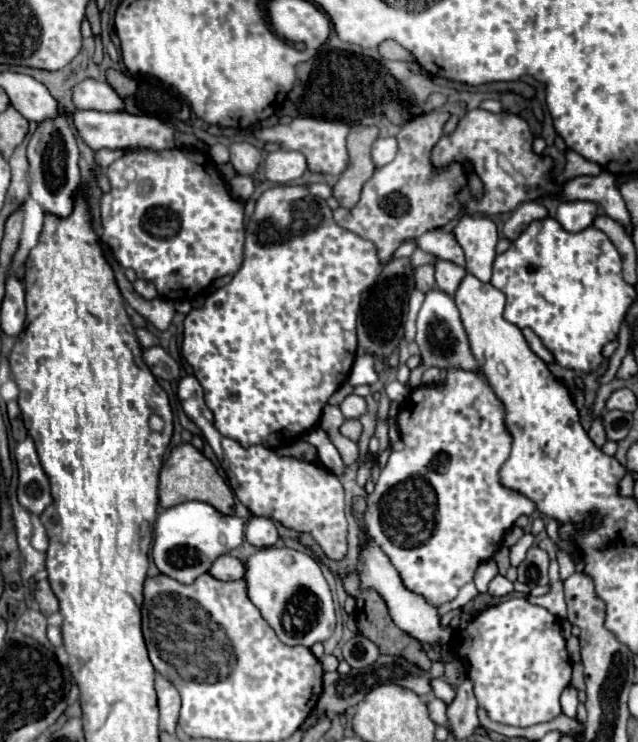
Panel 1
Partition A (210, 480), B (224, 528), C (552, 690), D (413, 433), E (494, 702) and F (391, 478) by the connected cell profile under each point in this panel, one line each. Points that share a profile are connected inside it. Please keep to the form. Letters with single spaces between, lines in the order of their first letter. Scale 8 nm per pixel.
A
B
C E
D F

